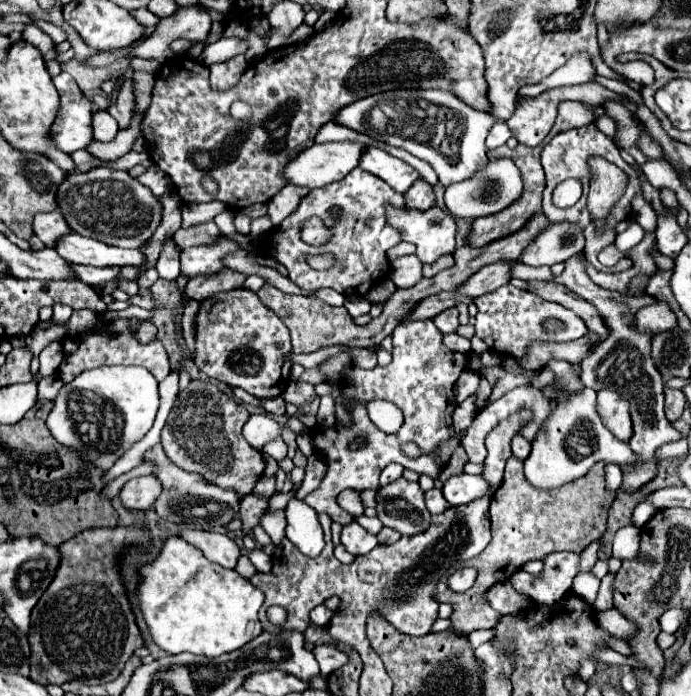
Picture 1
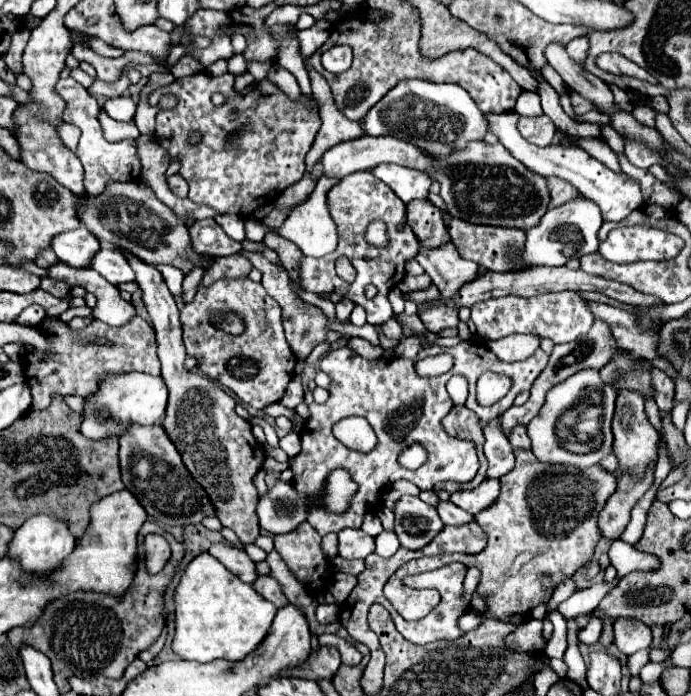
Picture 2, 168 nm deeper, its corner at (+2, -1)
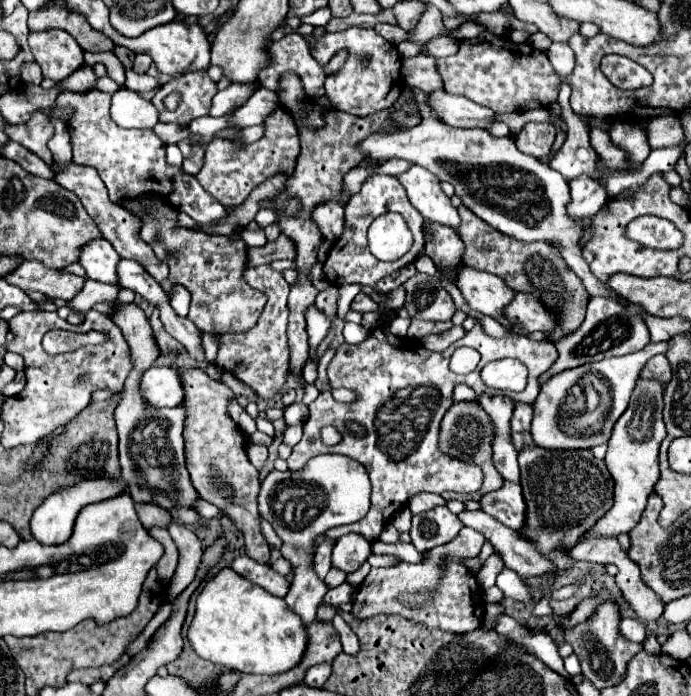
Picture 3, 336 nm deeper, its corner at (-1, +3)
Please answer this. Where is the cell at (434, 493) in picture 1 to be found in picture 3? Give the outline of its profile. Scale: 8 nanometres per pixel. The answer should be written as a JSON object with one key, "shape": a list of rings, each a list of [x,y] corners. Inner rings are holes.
{"shape":[[[462,512],[458,518],[464,526],[482,532],[484,538],[504,558],[504,564],[514,570],[522,580],[544,576],[556,570],[554,564],[546,560],[546,556],[540,556],[532,540],[526,540],[526,536],[518,536],[516,530],[506,528],[502,522],[486,516],[486,512]]]}

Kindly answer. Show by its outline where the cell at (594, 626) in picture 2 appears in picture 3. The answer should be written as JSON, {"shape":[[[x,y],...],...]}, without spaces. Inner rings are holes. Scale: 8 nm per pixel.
{"shape":[[[622,618],[620,622],[620,632],[634,640],[634,642],[644,642],[646,638],[646,624],[640,622],[640,620],[632,620],[632,618]]]}

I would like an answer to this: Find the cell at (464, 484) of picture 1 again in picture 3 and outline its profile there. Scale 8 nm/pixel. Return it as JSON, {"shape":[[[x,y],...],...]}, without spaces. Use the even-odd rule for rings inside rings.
{"shape":[[[504,482],[500,490],[482,496],[480,504],[486,514],[514,530],[522,530],[526,526],[526,502],[520,484]]]}

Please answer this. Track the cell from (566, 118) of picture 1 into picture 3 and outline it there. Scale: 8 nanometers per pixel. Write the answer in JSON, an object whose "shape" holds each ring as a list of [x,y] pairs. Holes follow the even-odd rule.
{"shape":[[[460,206],[458,212],[462,218],[458,234],[466,244],[462,262],[466,266],[496,274],[514,292],[532,294],[536,300],[542,300],[542,304],[546,304],[546,308],[554,308],[554,312],[558,312],[558,316],[562,316],[564,320],[562,320],[562,324],[558,324],[558,328],[554,332],[544,332],[546,340],[556,344],[562,336],[568,336],[570,332],[580,328],[584,314],[586,314],[590,294],[586,292],[586,288],[582,288],[582,280],[578,280],[578,276],[574,276],[574,272],[570,270],[570,266],[564,262],[564,258],[560,256],[560,252],[554,246],[550,246],[546,242],[526,244],[526,242],[514,240],[514,238],[490,228],[484,220],[478,220],[478,216],[474,216],[474,212],[470,212],[468,208]]]}

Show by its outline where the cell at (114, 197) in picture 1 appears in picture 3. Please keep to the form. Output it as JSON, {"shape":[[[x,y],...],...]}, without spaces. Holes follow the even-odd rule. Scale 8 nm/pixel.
{"shape":[[[160,196],[124,200],[124,208],[132,210],[142,220],[142,240],[146,240],[158,260],[166,262],[170,268],[168,278],[162,280],[164,292],[170,296],[174,286],[184,286],[190,292],[192,300],[188,318],[196,324],[196,328],[200,328],[200,332],[244,332],[258,322],[266,304],[266,296],[242,280],[244,270],[248,268],[248,244],[244,240],[178,228],[178,212]]]}

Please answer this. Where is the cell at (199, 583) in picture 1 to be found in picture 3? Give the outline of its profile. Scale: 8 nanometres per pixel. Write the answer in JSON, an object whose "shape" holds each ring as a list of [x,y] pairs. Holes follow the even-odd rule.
{"shape":[[[232,568],[220,570],[220,574],[210,582],[206,582],[206,586],[202,588],[196,600],[196,616],[188,630],[188,638],[192,642],[194,652],[204,660],[210,660],[214,664],[220,664],[228,670],[236,670],[242,674],[268,674],[268,676],[294,668],[302,660],[308,644],[308,632],[300,616],[286,606],[284,598],[276,598],[268,594],[264,588],[250,584],[248,580],[238,576]]]}

